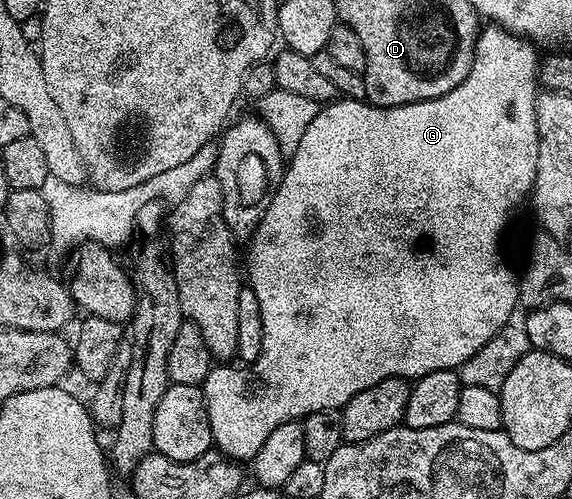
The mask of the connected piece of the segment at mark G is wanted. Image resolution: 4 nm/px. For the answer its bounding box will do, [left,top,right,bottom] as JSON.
[202,24,540,464]

